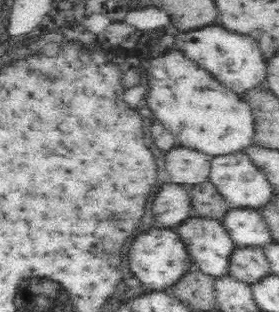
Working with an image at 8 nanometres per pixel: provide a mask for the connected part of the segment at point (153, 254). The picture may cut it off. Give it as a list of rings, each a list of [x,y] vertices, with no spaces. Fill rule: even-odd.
[[[172,228],[150,230],[142,236],[138,236],[132,244],[132,250],[130,250],[130,268],[132,268],[132,272],[142,280],[142,284],[146,284],[154,290],[162,290],[164,286],[172,286],[172,284],[180,282],[180,278],[184,274],[188,274],[192,264],[194,264],[194,260],[190,258],[184,240]]]

